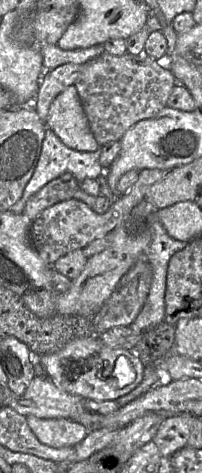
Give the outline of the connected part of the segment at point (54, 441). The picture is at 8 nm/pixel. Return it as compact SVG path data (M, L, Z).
M25 416L27 423L38 440L52 448L75 447L88 435L82 424L64 418L42 419Z

